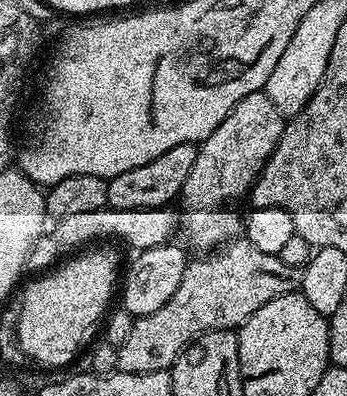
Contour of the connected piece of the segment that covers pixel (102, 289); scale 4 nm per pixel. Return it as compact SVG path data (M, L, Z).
M101 248L74 253L48 272L34 277L37 278L34 282L24 283L25 291L23 286L19 294L22 312L18 340L26 359L34 358L38 367L68 367L94 341L93 325L106 317L109 301L112 298L114 301L119 286L117 254L113 250L97 249Z

